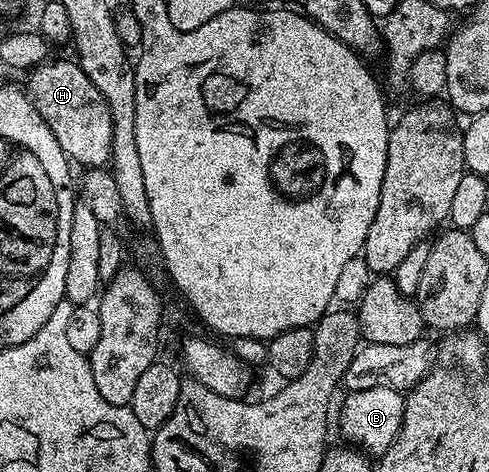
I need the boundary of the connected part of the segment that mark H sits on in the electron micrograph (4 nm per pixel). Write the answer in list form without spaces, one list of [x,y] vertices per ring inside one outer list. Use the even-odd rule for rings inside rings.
[[[50,59],[44,65],[36,65],[28,74],[29,85],[27,92],[33,100],[33,106],[39,111],[39,115],[51,127],[51,135],[59,139],[59,147],[63,147],[65,156],[74,166],[81,165],[85,169],[100,169],[109,165],[111,155],[111,107],[107,107],[107,99],[99,95],[99,87],[87,79],[87,75],[81,70],[76,60],[56,61]]]

